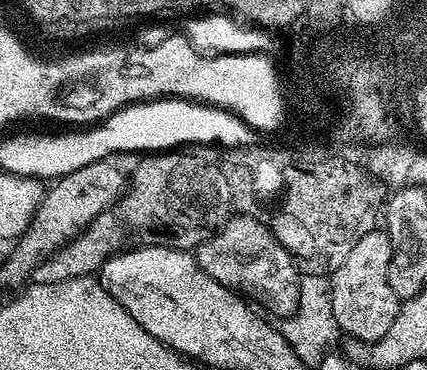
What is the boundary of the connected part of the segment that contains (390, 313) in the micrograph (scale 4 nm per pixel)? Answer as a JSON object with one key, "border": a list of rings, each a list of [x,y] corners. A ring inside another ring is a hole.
{"border":[[[374,228],[356,242],[355,248],[348,253],[347,259],[330,275],[330,302],[333,305],[332,312],[336,325],[341,328],[344,326],[365,326],[365,330],[353,330],[349,335],[358,341],[370,344],[377,342],[383,335],[387,334],[401,310],[402,301],[395,296],[393,289],[388,286],[383,286],[382,289],[370,286],[373,282],[370,277],[371,266],[383,274],[388,271],[390,260],[390,238],[382,229]],[[356,298],[373,298],[373,302],[365,302],[365,310],[369,310],[369,314],[365,314],[365,318],[361,318],[361,302],[357,302]],[[353,306],[357,306],[357,310],[353,310]],[[348,308],[353,310],[353,314],[345,314],[345,310]]]}

